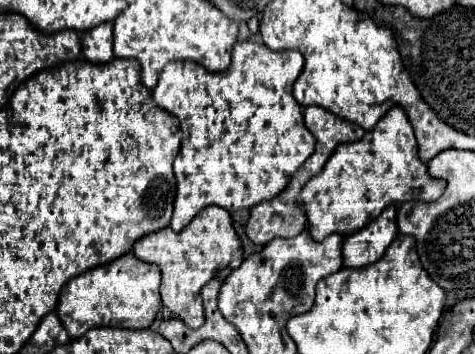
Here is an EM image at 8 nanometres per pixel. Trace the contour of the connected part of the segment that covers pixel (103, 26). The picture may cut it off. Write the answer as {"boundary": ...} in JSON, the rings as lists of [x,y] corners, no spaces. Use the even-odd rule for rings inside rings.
{"boundary":[[[100,23],[98,27],[82,35],[82,53],[92,63],[106,63],[114,57],[112,53],[112,23]]]}

